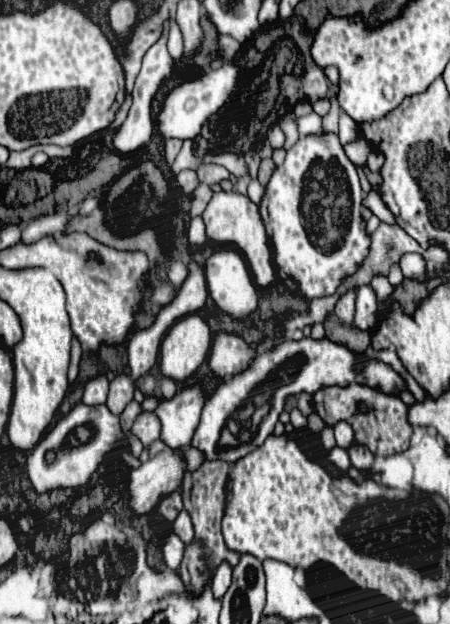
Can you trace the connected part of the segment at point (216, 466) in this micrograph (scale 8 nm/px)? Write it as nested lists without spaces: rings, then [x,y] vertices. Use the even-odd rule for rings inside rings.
[[[211,460],[205,462],[199,470],[187,472],[181,482],[181,498],[185,504],[185,510],[190,514],[195,538],[186,546],[183,560],[177,574],[181,576],[187,590],[193,592],[193,596],[199,596],[207,584],[207,580],[213,576],[213,560],[217,562],[229,562],[235,566],[239,562],[239,554],[233,550],[227,550],[221,534],[221,518],[225,510],[225,486],[229,476],[229,464],[223,460]],[[211,558],[211,560],[209,560]]]

